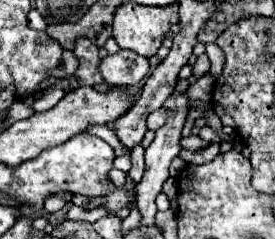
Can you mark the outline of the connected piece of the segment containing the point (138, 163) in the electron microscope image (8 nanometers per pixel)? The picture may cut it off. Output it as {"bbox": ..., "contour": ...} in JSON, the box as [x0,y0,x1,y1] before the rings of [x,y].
{"bbox":[130,145,144,183],"contour":[[[136,145],[132,149],[132,169],[130,169],[130,177],[134,183],[138,183],[142,179],[142,173],[144,173],[144,147],[142,145]]]}

